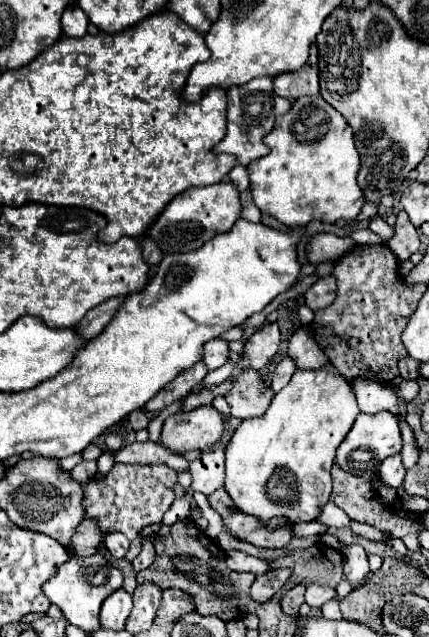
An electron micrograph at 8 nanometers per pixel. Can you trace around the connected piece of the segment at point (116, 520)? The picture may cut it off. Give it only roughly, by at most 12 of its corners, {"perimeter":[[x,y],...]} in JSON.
{"perimeter":[[115,463],[85,519],[133,541],[175,501],[177,471]]}

